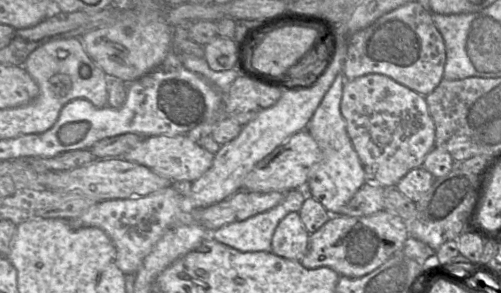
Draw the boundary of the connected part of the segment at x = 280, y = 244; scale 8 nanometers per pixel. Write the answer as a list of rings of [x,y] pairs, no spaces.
[[[299,212],[287,214],[278,224],[272,239],[272,252],[278,256],[300,261],[308,251],[310,233]]]

